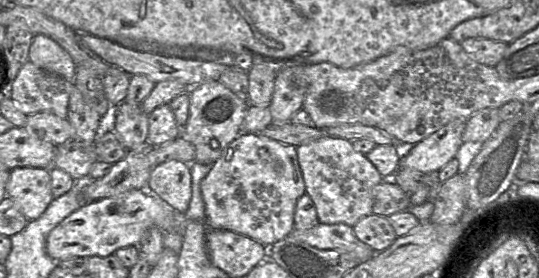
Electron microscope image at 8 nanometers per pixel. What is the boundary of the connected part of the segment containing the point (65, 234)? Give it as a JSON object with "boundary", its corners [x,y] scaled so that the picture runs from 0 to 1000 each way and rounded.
{"boundary":[[[247,680],[213,709],[189,712],[152,737],[111,799],[85,856],[85,910],[100,939],[117,939],[139,924],[184,921],[199,924],[224,892],[256,885],[265,838],[289,813],[314,831],[328,820],[334,763],[325,763],[302,719],[288,709],[273,683]]]}

